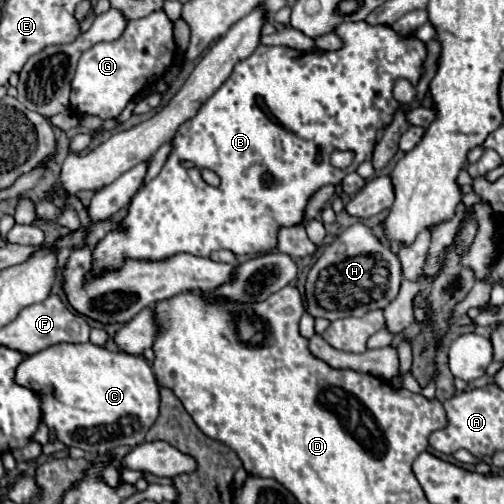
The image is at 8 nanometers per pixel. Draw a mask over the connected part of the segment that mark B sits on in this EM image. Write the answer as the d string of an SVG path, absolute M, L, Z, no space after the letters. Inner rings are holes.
M346 21L340 23L338 27L334 27L334 33L342 39L342 47L336 51L298 51L298 49L290 49L290 47L266 47L266 45L258 45L256 51L238 61L230 73L230 77L220 85L220 89L198 109L198 113L184 121L178 131L174 133L170 145L172 151L162 167L162 171L158 173L156 179L152 179L150 183L146 183L142 189L138 189L138 193L132 197L130 205L128 205L128 213L126 217L118 223L118 229L106 233L106 237L102 237L94 251L92 251L92 271L90 275L100 275L106 271L116 271L124 265L126 259L138 259L138 261L162 261L168 259L176 253L192 253L192 255L200 255L200 257L208 257L212 251L218 249L230 249L236 255L262 255L262 253L270 253L276 249L278 243L278 229L282 227L292 227L302 223L304 217L304 209L308 199L324 185L338 185L348 173L356 171L358 165L362 161L370 161L372 159L372 151L376 145L376 133L378 129L384 129L392 123L396 109L400 107L400 103L394 99L392 89L394 83L398 79L408 79L412 85L418 85L418 79L424 71L424 59L426 59L426 45L416 37L416 33L410 33L408 37L398 35L390 25L370 25L366 21ZM332 151L354 151L356 157L352 161L350 167L346 169L336 169L330 163L330 155ZM182 161L190 161L192 167L186 169L180 163ZM202 169L210 169L220 177L220 185L218 187L210 187L204 179L202 179Z

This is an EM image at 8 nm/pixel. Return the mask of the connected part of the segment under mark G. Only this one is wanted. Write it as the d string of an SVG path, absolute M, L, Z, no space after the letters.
M154 11L142 19L128 21L124 33L110 43L98 43L82 53L74 81L70 103L78 115L90 113L100 119L116 117L130 99L142 89L158 81L174 63L176 43L174 25L164 11Z

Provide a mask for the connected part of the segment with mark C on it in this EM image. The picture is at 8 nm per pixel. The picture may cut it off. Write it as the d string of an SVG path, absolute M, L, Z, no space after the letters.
M60 343L60 347L48 347L30 355L20 363L16 371L16 381L24 387L30 387L42 397L42 421L56 431L58 439L66 447L80 447L92 455L104 455L116 447L134 447L140 445L158 417L160 391L154 379L154 373L144 357L112 353L104 347L92 343Z

